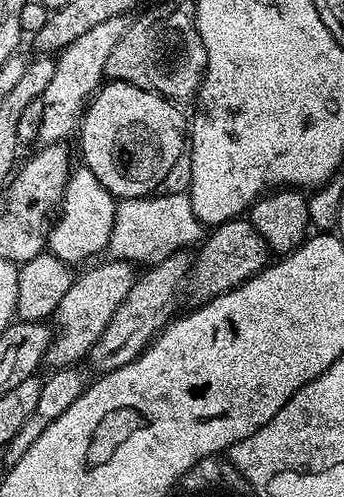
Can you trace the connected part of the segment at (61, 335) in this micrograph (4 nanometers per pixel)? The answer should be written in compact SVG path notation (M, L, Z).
M105 260L99 266L86 270L71 281L68 292L64 292L64 300L60 300L56 311L59 330L50 339L50 347L46 353L45 365L54 370L65 370L85 359L91 348L100 340L100 332L108 328L112 316L116 316L116 308L124 304L124 296L132 288L136 270L131 263L117 260Z

